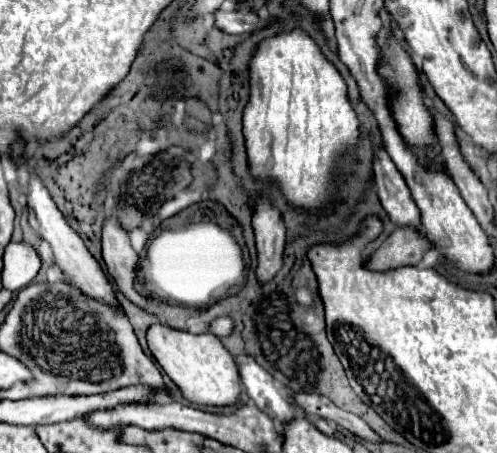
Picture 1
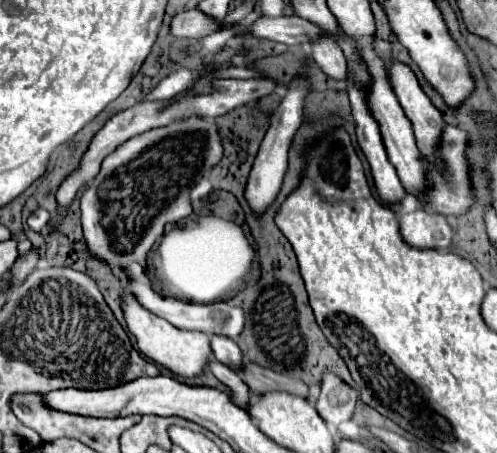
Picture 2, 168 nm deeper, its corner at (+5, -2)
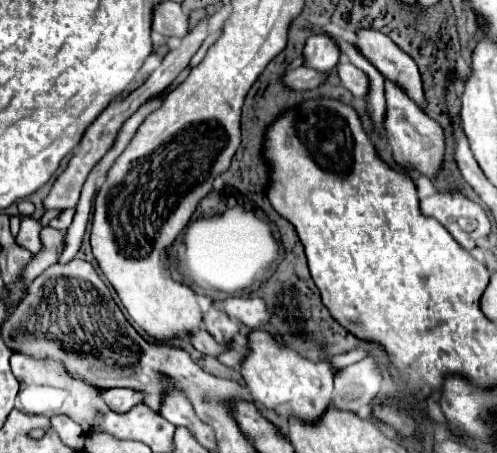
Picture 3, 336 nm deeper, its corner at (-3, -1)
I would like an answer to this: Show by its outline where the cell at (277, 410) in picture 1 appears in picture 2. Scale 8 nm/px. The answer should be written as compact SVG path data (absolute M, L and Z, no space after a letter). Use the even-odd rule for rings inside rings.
M214 334L214 336L210 336L210 348L212 348L212 354L216 360L228 364L234 370L238 370L244 362L242 352L232 338L222 338L222 336Z

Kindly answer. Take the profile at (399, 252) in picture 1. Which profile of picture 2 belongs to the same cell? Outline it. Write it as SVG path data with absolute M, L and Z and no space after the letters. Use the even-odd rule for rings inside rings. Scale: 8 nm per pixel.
M416 208L400 218L400 232L408 244L418 248L438 248L448 250L452 244L454 230L446 222L444 214L428 212L424 208Z

